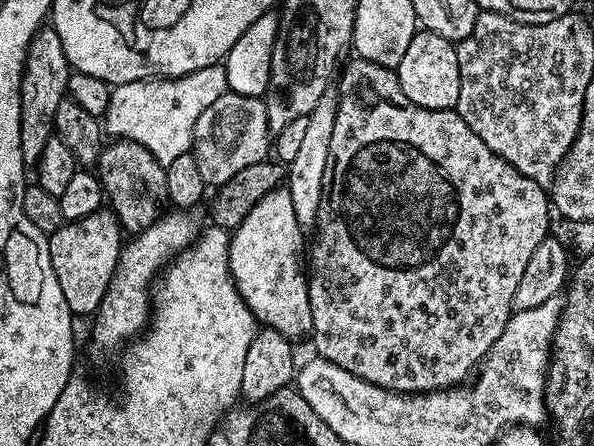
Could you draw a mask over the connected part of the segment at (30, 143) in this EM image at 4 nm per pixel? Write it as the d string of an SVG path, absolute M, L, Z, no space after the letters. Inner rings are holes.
M44 25L32 37L26 50L26 64L20 85L20 153L28 165L37 165L44 145L54 133L54 118L60 101L67 98L72 68L64 53L64 45L52 25Z

